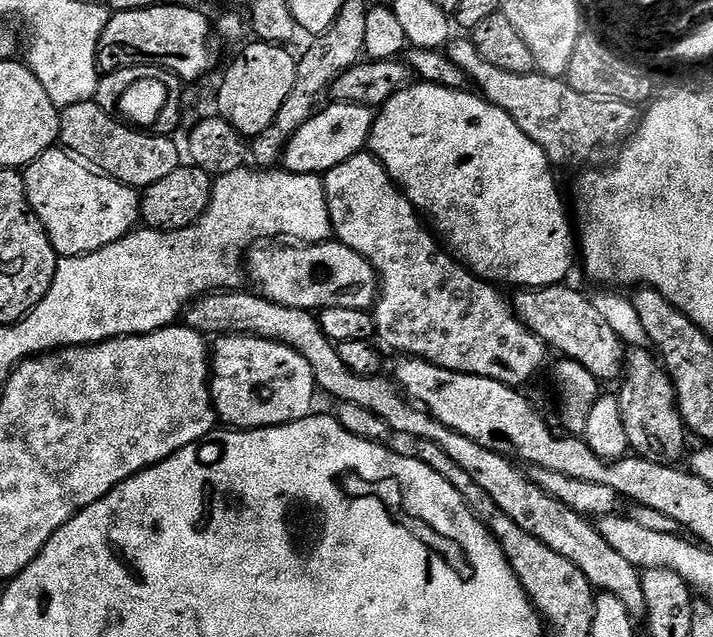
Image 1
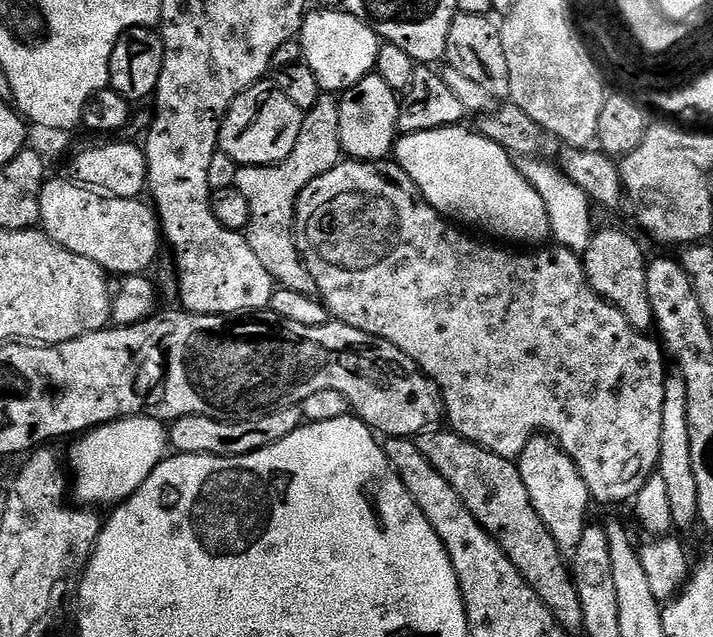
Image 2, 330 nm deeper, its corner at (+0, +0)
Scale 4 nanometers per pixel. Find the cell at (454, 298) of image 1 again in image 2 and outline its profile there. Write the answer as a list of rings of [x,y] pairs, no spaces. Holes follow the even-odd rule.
[[[345,159],[343,162],[336,164],[334,170],[330,170],[326,174],[322,174],[318,178],[314,178],[314,182],[310,182],[310,186],[306,186],[306,190],[302,190],[299,202],[296,203],[296,245],[300,251],[300,259],[304,261],[304,265],[310,270],[310,274],[314,278],[314,282],[320,291],[319,299],[324,301],[324,305],[329,313],[339,323],[349,324],[358,330],[362,330],[371,336],[380,336],[386,342],[390,342],[394,346],[398,346],[398,350],[402,350],[402,354],[406,354],[409,361],[425,376],[430,377],[435,384],[440,387],[440,398],[442,401],[443,411],[446,413],[446,420],[449,420],[451,431],[459,434],[462,438],[466,438],[470,442],[474,442],[478,446],[482,446],[486,450],[490,450],[499,456],[507,456],[509,458],[518,458],[522,454],[522,450],[532,441],[533,436],[544,433],[551,439],[555,440],[563,452],[569,456],[574,462],[574,466],[578,466],[578,474],[582,474],[582,482],[586,482],[589,497],[593,501],[596,500],[600,504],[624,504],[635,501],[638,490],[642,490],[642,486],[646,486],[646,482],[657,471],[660,463],[660,447],[662,446],[662,402],[664,401],[664,382],[666,379],[666,371],[664,372],[664,360],[666,361],[666,352],[663,347],[655,339],[651,340],[651,335],[640,332],[636,328],[630,326],[630,322],[626,322],[626,318],[616,309],[616,305],[603,300],[596,291],[590,286],[590,282],[584,273],[584,261],[575,252],[571,252],[568,248],[559,246],[551,246],[545,252],[528,252],[532,250],[520,250],[524,252],[507,252],[507,247],[497,246],[495,243],[483,244],[480,240],[475,240],[472,236],[467,236],[459,227],[453,226],[445,217],[441,216],[438,210],[434,210],[429,204],[424,203],[424,198],[420,194],[420,189],[416,187],[416,183],[410,178],[410,174],[406,174],[406,170],[402,170],[400,165],[395,162],[389,162],[387,159],[374,160],[365,162],[363,160]]]

